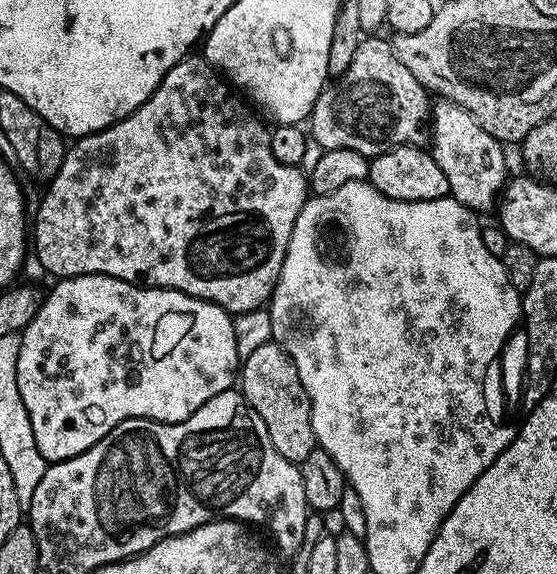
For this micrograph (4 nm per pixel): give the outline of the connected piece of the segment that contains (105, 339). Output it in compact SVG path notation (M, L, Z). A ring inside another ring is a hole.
M79 275L73 279L61 279L55 285L57 287L49 295L45 294L43 296L38 313L34 313L34 321L30 321L30 325L24 328L20 335L20 348L18 349L18 357L16 358L18 393L22 397L22 405L26 405L26 413L30 417L30 429L34 429L34 441L38 445L38 453L42 453L42 457L47 459L49 464L61 463L63 459L81 455L83 451L90 449L98 441L102 441L102 437L106 437L106 433L110 433L110 429L114 429L114 425L118 425L122 421L126 421L127 419L153 419L159 423L181 423L190 418L202 405L206 405L206 401L210 401L210 397L218 397L218 393L233 390L234 384L238 379L238 372L242 366L242 360L238 353L238 345L234 343L233 316L223 311L217 303L210 303L206 299L195 299L192 295L187 295L181 291L172 291L169 287L146 287L138 283L127 283L109 275Z

